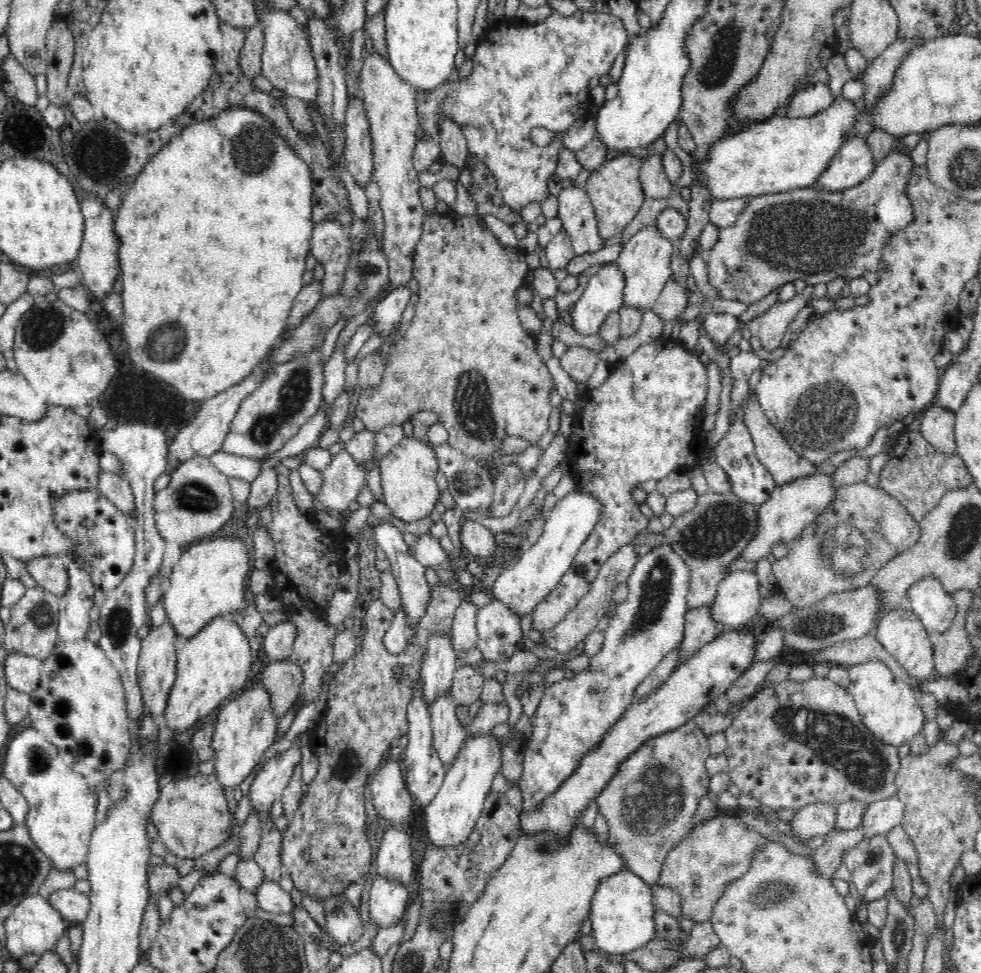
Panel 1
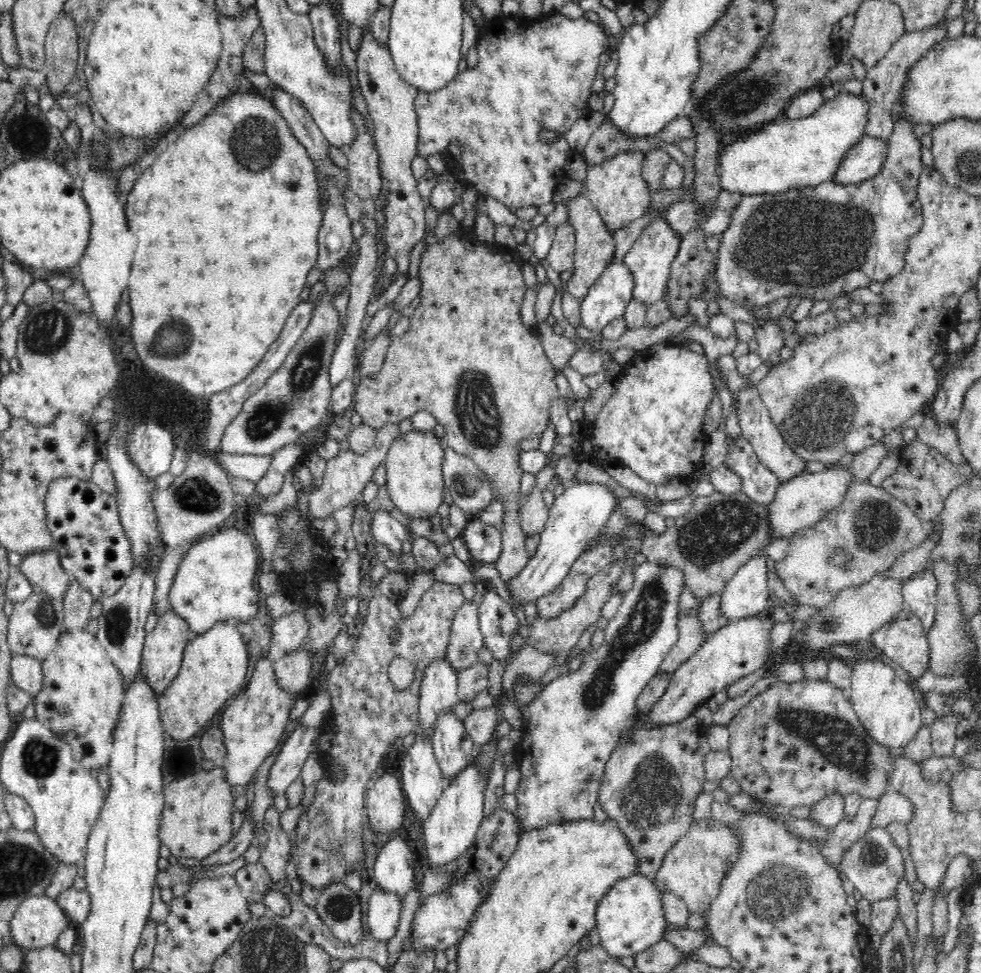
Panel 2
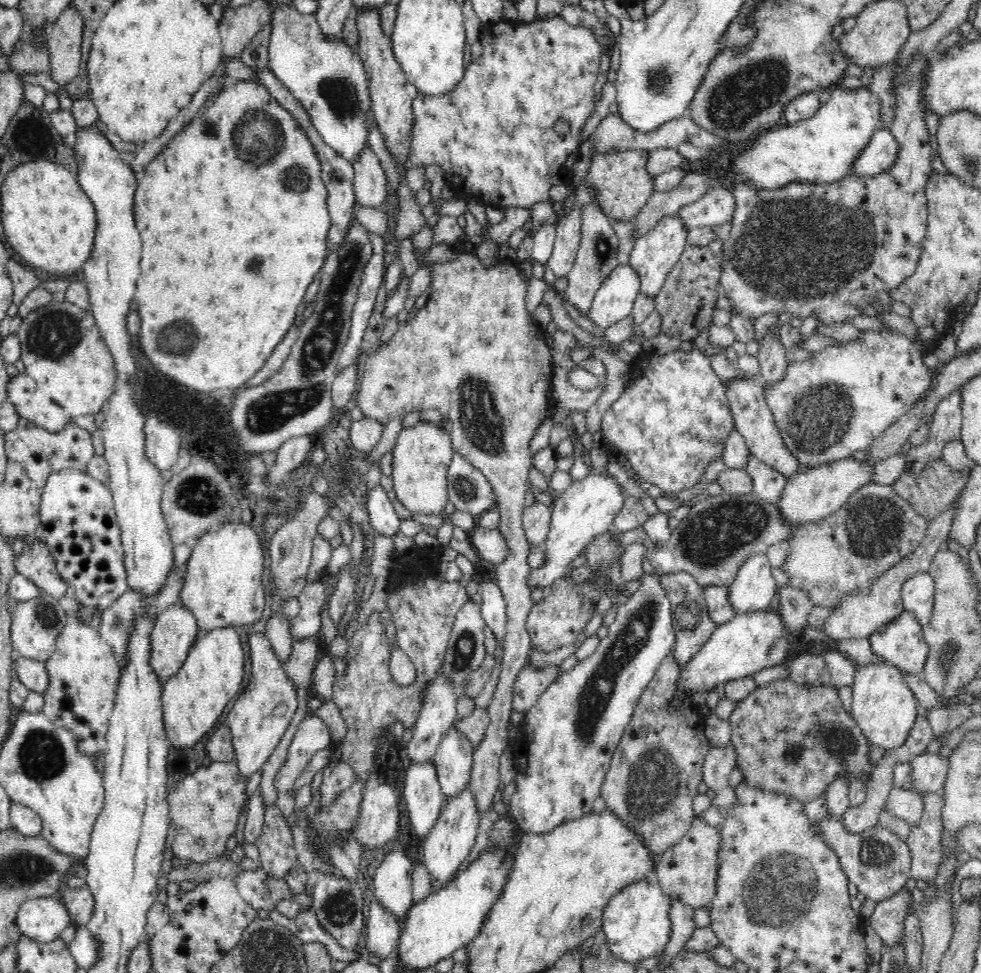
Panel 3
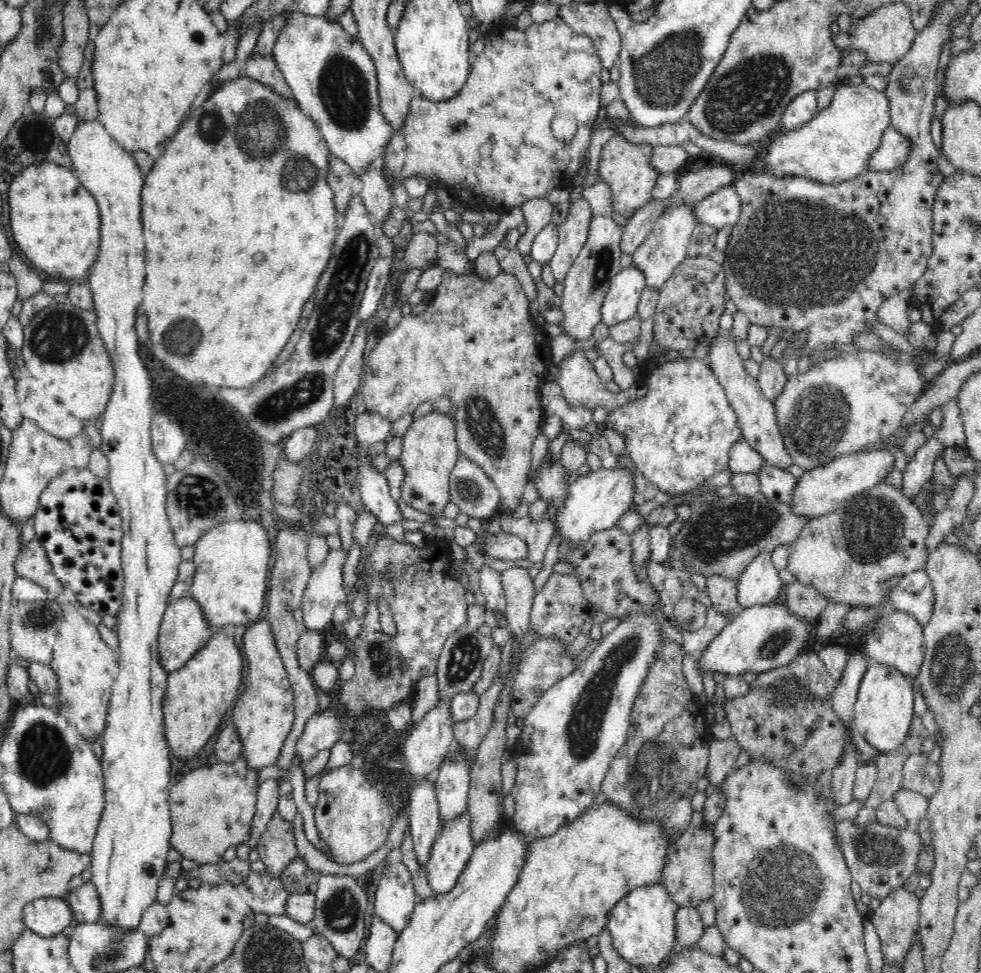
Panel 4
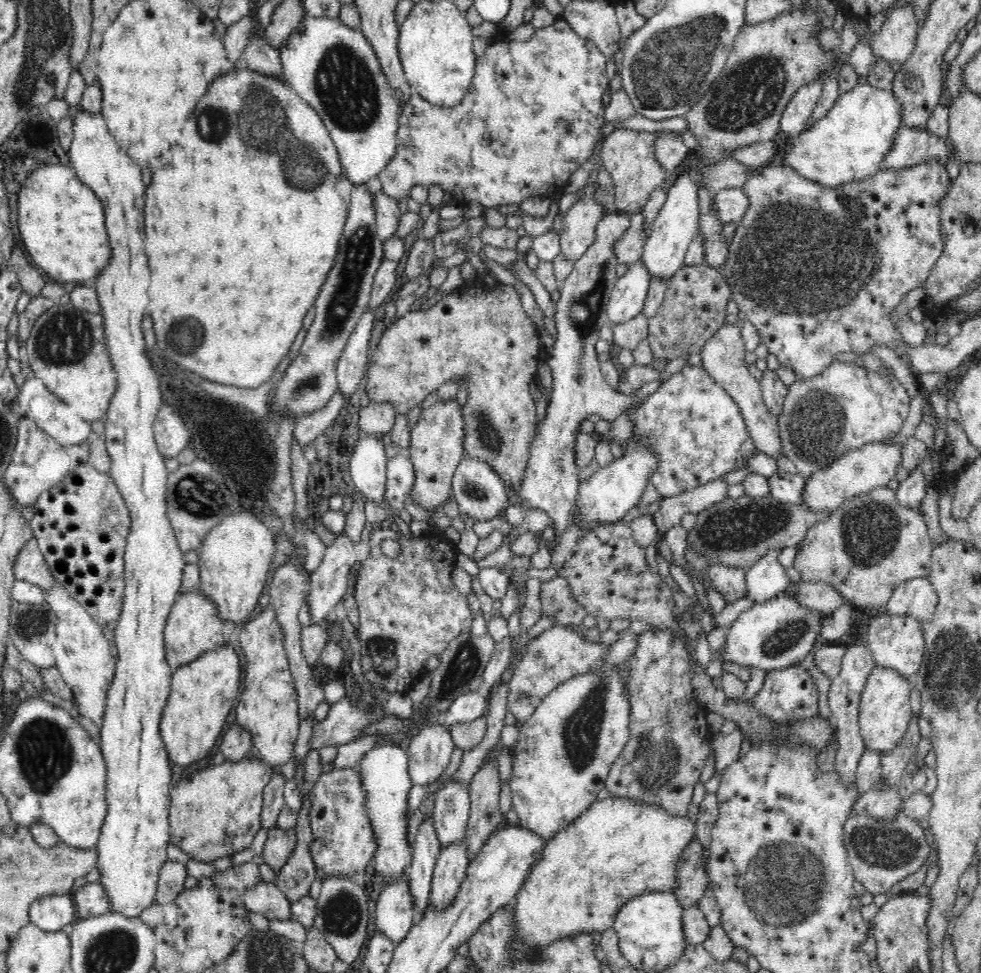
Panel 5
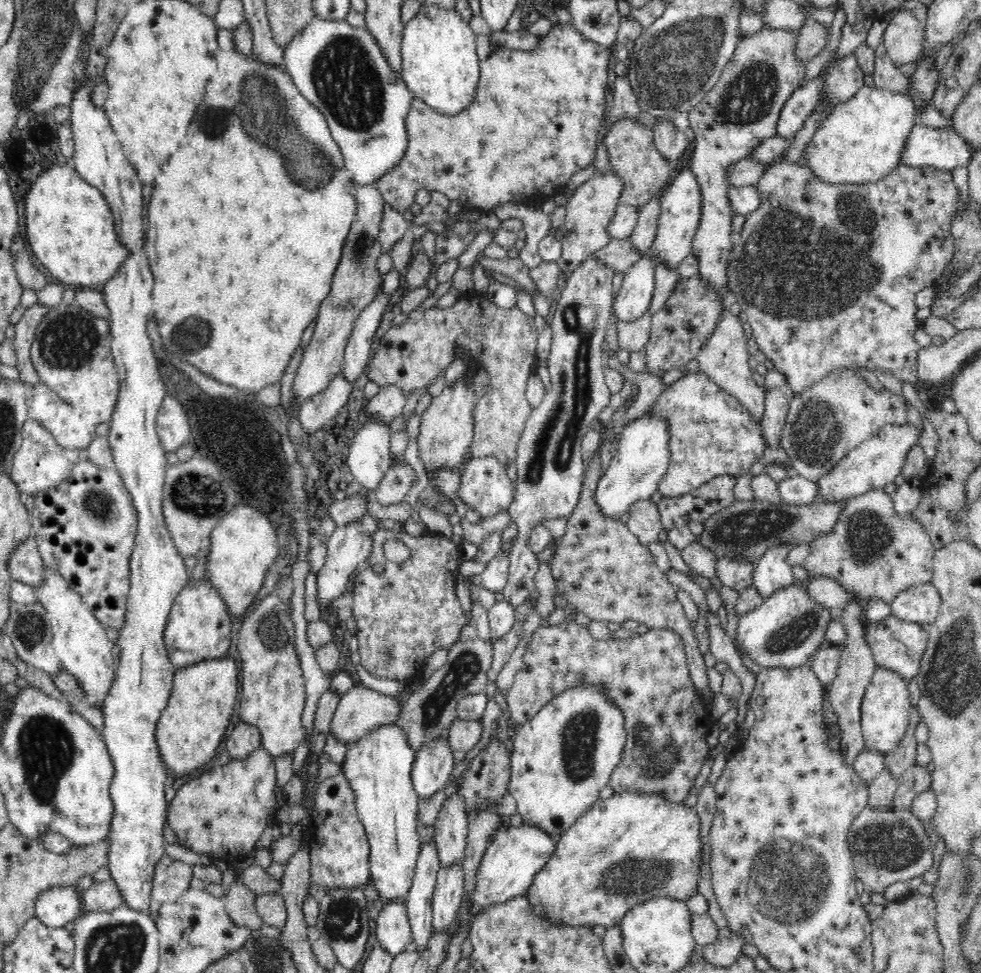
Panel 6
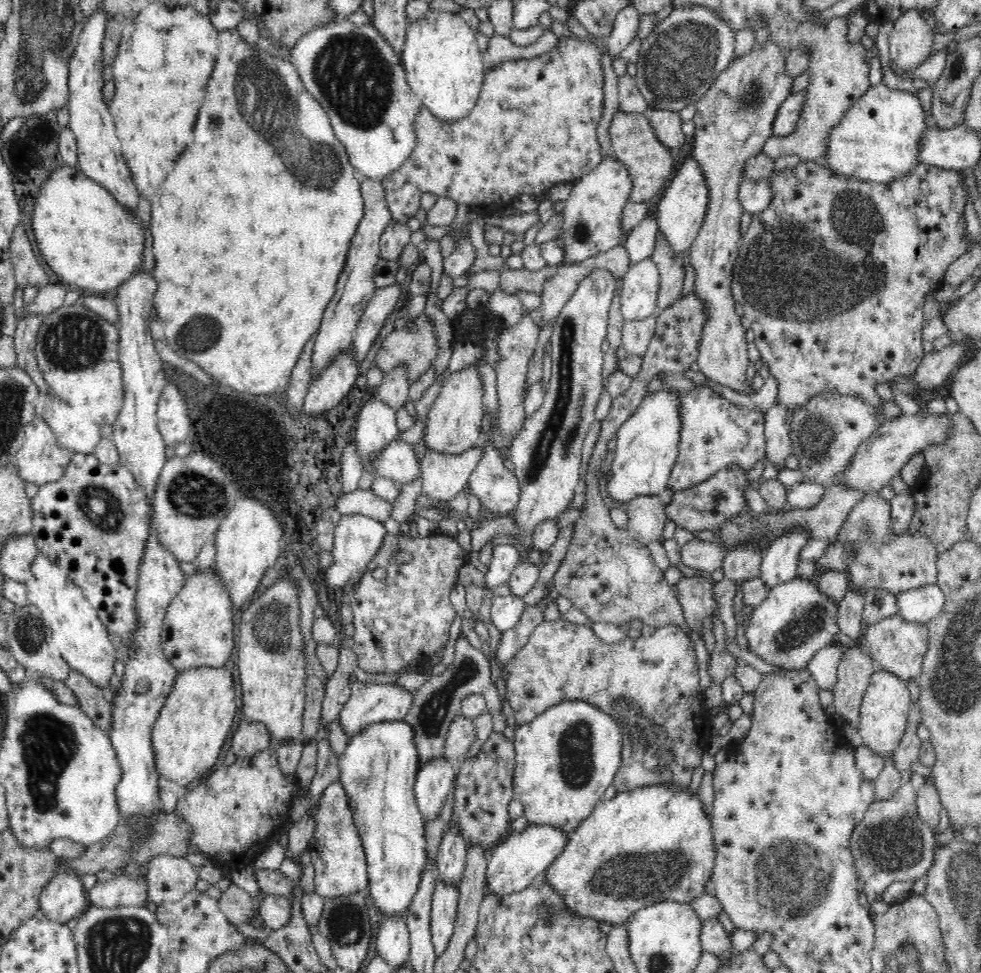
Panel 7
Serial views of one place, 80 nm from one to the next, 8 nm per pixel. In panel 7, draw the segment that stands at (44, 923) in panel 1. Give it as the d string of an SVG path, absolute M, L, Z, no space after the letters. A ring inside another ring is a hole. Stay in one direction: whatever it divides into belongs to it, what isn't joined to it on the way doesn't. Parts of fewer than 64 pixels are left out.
M62 868L39 894L39 912L51 922L67 923L89 907L86 894L80 876L67 874Z

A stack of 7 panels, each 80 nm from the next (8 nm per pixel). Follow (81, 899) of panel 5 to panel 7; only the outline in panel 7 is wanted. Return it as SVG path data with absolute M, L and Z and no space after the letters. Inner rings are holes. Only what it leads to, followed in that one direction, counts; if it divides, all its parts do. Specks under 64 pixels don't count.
M121 873L110 880L97 881L96 884L86 894L88 902L94 906L102 908L126 908L136 906L147 906L149 904L148 885L139 878L127 878Z

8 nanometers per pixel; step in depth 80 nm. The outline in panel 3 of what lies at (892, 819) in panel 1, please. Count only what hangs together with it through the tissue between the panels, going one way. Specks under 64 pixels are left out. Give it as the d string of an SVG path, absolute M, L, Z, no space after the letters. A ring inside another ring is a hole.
M894 787L888 794L883 810L888 811L895 819L905 820L909 825L918 824L922 816L922 797L914 791Z

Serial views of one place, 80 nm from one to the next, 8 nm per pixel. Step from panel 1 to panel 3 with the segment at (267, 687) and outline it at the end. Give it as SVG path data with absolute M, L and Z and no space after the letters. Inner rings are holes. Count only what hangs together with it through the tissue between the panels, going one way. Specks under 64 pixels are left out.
M317 637L293 642L288 662L280 662L292 685L309 684L314 665L318 662L319 652L320 646Z

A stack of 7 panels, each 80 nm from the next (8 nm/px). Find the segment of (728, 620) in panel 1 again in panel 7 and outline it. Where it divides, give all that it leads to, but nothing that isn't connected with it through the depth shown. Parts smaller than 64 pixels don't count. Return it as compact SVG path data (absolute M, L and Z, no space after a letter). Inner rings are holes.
M793 531L773 544L763 554L759 580L770 591L780 583L788 583L798 576L800 551L808 544L810 537L802 531Z

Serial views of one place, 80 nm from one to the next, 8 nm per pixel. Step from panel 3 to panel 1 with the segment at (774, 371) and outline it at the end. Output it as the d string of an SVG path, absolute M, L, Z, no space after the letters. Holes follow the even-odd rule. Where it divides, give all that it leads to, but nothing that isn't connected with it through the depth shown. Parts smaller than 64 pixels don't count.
M815 284L806 285L801 293L797 293L786 302L777 302L759 317L750 319L747 327L751 334L758 336L761 348L772 352L780 347L788 324L794 320L794 316L806 306L806 301L811 297Z

